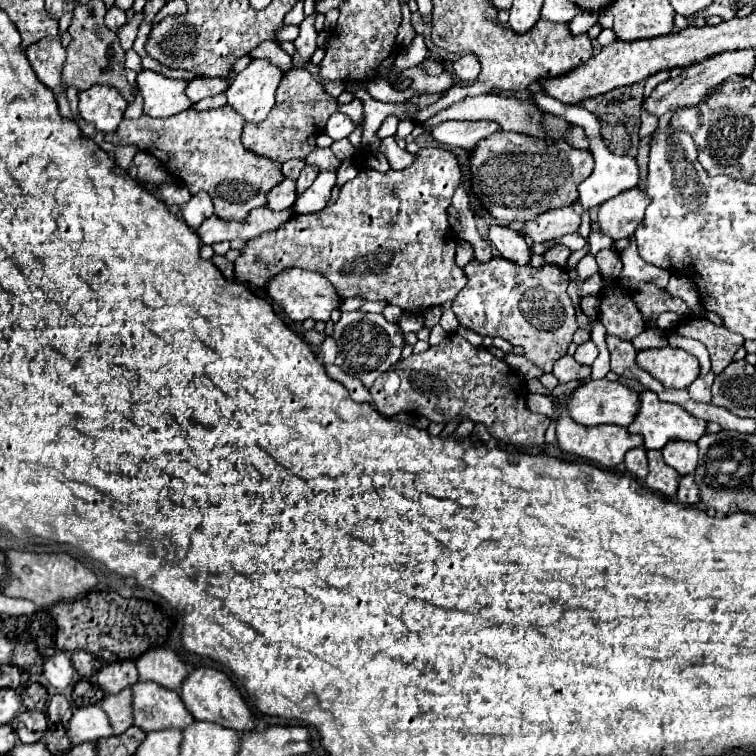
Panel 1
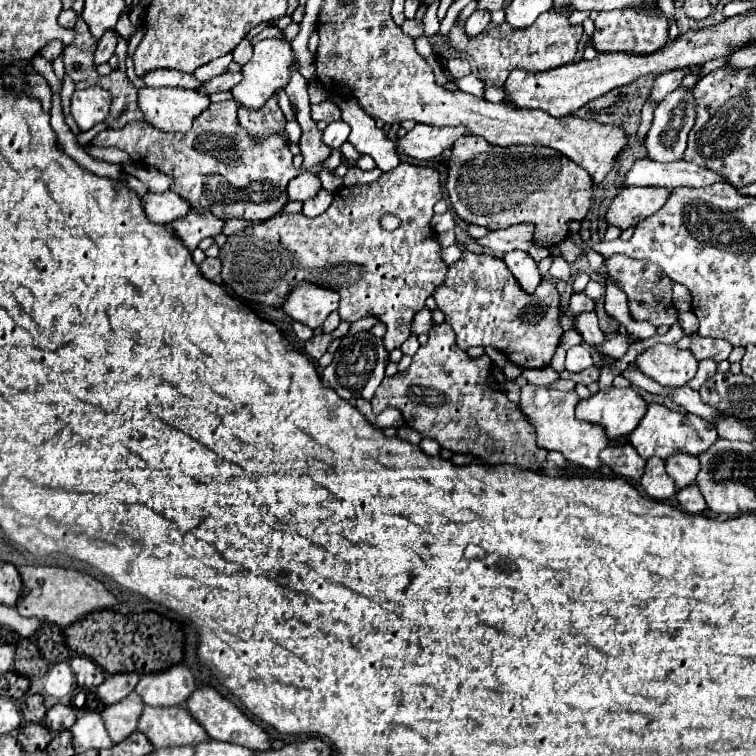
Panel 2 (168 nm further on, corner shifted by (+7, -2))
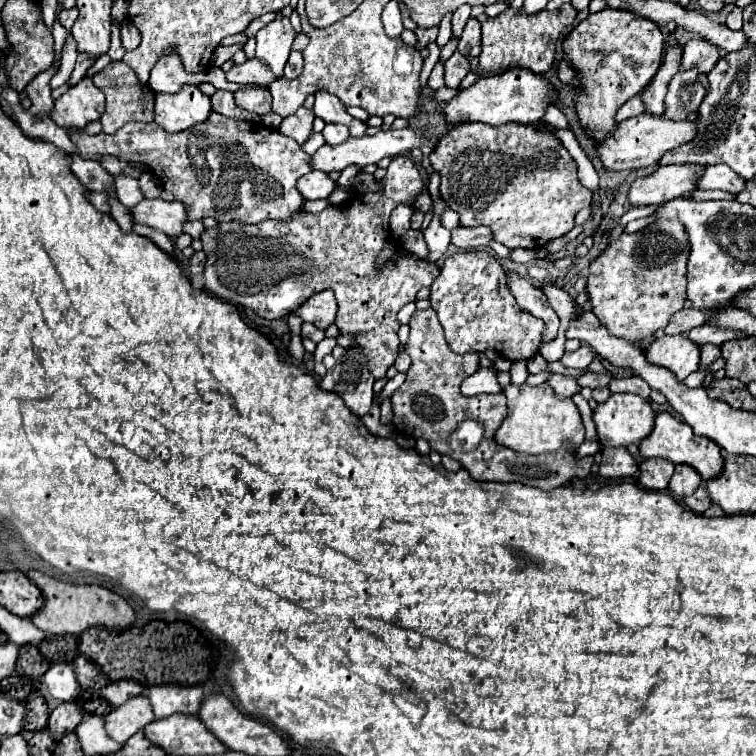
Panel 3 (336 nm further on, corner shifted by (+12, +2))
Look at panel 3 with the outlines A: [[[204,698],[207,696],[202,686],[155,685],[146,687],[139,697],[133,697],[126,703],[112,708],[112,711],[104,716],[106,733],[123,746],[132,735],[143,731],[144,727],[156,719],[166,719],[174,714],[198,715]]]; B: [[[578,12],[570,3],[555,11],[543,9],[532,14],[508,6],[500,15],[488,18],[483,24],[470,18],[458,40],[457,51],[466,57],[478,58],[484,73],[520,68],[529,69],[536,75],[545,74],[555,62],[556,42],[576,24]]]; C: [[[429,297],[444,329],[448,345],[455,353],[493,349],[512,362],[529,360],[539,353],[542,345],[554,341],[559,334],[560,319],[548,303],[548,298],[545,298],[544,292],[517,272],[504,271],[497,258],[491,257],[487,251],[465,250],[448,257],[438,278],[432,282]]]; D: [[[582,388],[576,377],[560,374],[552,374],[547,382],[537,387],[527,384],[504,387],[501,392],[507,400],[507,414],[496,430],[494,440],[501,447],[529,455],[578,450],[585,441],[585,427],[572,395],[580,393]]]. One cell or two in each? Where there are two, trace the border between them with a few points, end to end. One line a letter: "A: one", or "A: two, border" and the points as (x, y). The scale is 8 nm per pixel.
A: two, border (143, 693), (149, 700), (152, 712), (156, 718)
B: two, border (481, 24), (481, 51), (478, 58)
C: two, border (507, 272), (507, 286), (517, 304), (543, 323), (541, 340), (536, 349), (538, 352)
D: two, border (547, 382), (558, 395), (563, 398), (571, 398)

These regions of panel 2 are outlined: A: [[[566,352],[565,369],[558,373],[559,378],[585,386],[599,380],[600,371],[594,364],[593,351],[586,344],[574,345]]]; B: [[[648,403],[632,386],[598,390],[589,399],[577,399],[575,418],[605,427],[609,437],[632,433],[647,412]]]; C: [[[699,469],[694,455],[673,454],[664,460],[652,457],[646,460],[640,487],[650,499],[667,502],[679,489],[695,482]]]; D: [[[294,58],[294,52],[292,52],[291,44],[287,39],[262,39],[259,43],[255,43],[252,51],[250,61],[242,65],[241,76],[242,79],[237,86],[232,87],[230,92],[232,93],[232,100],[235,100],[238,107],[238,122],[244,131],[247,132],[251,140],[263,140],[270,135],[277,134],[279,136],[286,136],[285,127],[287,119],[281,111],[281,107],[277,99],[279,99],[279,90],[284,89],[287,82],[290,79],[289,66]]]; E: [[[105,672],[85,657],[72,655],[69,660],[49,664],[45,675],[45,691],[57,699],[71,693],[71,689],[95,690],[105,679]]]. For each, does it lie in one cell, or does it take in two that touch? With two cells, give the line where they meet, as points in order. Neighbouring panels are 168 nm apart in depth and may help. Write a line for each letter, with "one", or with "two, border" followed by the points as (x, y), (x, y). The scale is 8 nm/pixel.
A: two, border (594, 365), (578, 372), (565, 369)
B: one
C: two, border (664, 460), (664, 470), (674, 482), (677, 490)
D: two, border (278, 90), (259, 108), (239, 106)
E: two, border (68, 660), (74, 674), (77, 687)

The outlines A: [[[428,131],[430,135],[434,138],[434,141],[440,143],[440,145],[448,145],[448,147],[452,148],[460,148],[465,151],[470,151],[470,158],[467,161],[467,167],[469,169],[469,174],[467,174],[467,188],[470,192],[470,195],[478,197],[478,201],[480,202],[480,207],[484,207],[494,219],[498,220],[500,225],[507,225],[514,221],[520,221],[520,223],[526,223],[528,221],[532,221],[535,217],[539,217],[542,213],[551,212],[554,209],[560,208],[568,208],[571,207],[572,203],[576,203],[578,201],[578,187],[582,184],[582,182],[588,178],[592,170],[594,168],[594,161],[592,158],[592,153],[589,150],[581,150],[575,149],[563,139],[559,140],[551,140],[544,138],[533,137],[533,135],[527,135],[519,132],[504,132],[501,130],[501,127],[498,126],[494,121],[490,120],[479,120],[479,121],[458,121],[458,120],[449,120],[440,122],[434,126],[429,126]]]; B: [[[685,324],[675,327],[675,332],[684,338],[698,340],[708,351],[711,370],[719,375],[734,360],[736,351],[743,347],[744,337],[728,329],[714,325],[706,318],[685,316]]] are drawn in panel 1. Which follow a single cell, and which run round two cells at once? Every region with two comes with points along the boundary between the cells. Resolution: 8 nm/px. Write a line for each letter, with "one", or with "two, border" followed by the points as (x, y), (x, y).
A: two, border (500, 130), (498, 129), (481, 138), (472, 147), (471, 152)
B: one

